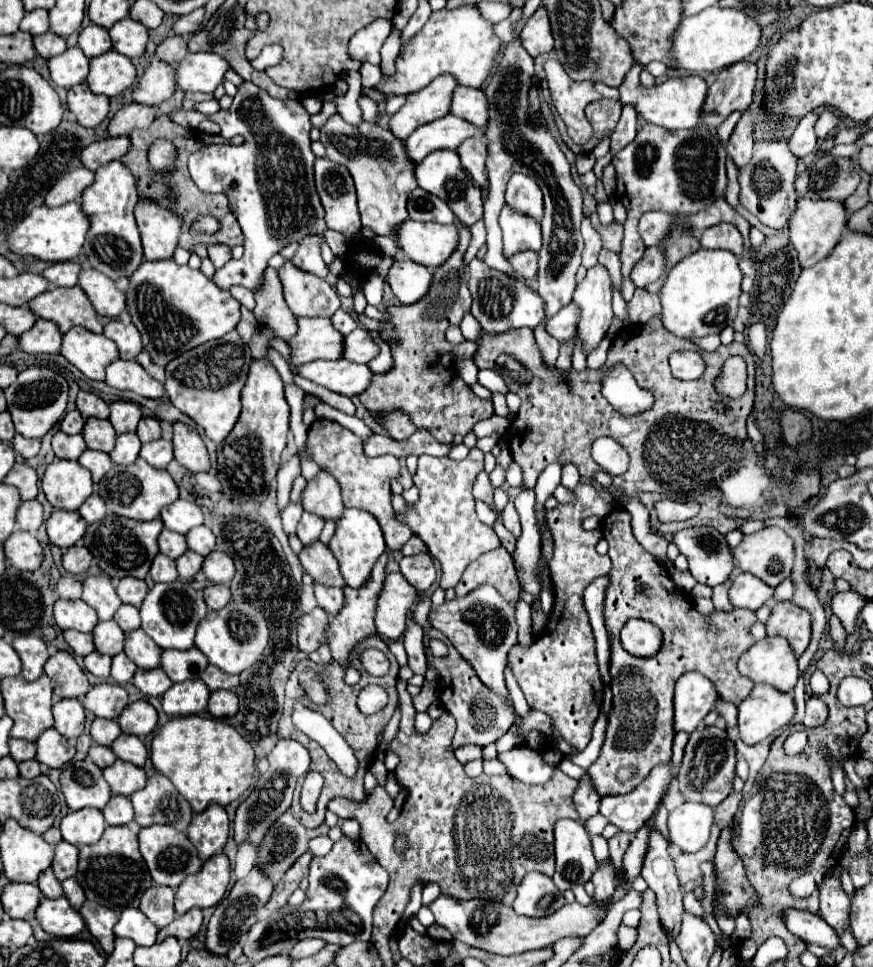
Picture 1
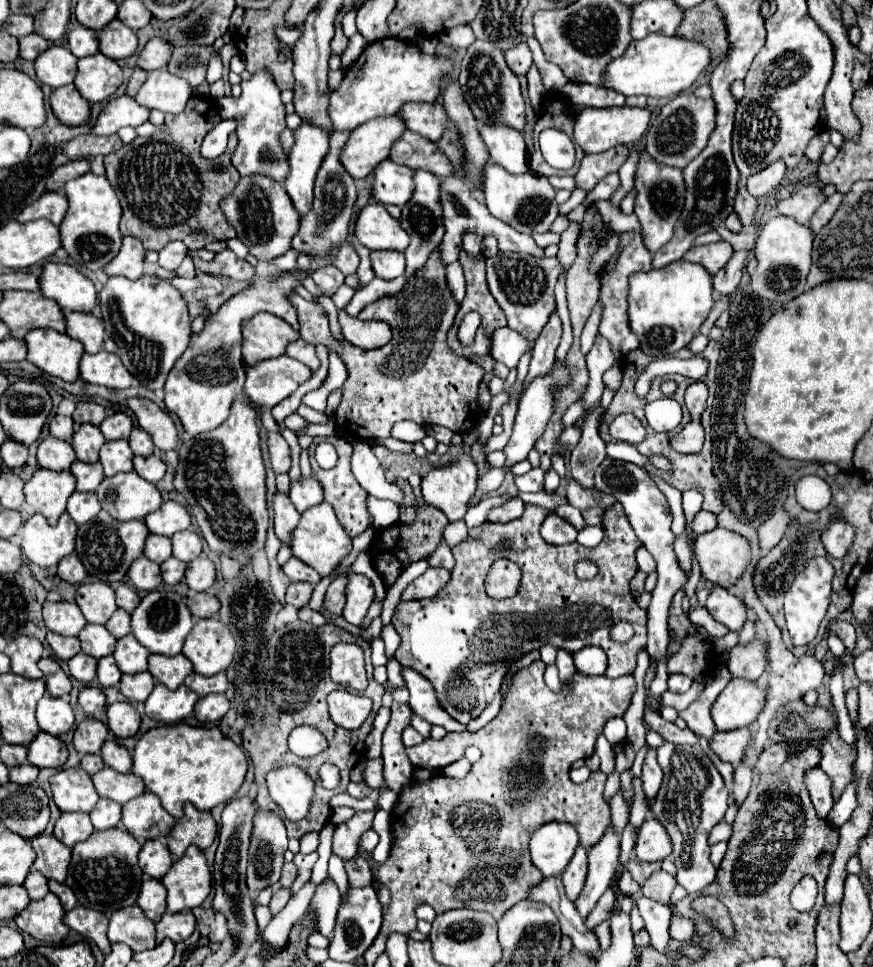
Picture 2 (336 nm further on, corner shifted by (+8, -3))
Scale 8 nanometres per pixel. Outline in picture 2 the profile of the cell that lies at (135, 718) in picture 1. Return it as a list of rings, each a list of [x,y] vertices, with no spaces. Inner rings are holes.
[[[128,702],[110,704],[106,724],[114,732],[116,738],[130,738],[130,736],[136,736],[136,732],[138,732],[140,716],[138,716],[136,708]]]

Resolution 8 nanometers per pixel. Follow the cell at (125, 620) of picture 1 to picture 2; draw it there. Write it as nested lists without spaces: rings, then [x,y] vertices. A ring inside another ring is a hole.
[[[118,608],[118,610],[112,614],[112,618],[108,620],[106,630],[108,630],[114,638],[122,638],[122,636],[130,634],[130,614]]]

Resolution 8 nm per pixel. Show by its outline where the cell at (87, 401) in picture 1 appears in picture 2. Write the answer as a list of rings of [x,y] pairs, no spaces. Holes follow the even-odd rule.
[[[82,400],[82,402],[76,404],[76,410],[74,410],[72,418],[74,418],[76,424],[84,424],[84,422],[88,422],[88,424],[100,426],[102,420],[106,418],[106,410],[104,410],[104,406],[96,404],[96,402]]]

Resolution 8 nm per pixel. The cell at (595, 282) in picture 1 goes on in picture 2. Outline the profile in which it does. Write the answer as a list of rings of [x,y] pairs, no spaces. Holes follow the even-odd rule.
[[[558,362],[546,376],[534,380],[526,392],[522,394],[520,398],[520,404],[518,404],[518,412],[516,412],[516,422],[514,422],[514,430],[512,430],[512,436],[508,440],[508,444],[504,446],[504,454],[506,454],[506,462],[504,462],[504,470],[510,472],[514,464],[522,462],[528,458],[528,452],[534,448],[534,442],[542,436],[548,420],[550,420],[550,414],[552,414],[552,390],[554,386],[566,386],[570,382],[570,374],[566,370],[566,364],[564,362]]]

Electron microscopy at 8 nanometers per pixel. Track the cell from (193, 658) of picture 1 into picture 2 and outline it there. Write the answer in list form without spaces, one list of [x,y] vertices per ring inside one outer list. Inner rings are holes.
[[[150,654],[148,656],[148,672],[154,676],[156,682],[164,684],[170,690],[176,690],[188,674],[192,674],[192,664],[186,656],[162,656]]]

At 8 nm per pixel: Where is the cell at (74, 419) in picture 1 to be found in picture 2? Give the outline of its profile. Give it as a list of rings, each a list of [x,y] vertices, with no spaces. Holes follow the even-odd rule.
[[[54,416],[50,422],[50,434],[58,440],[70,442],[74,434],[74,420],[68,416]]]

